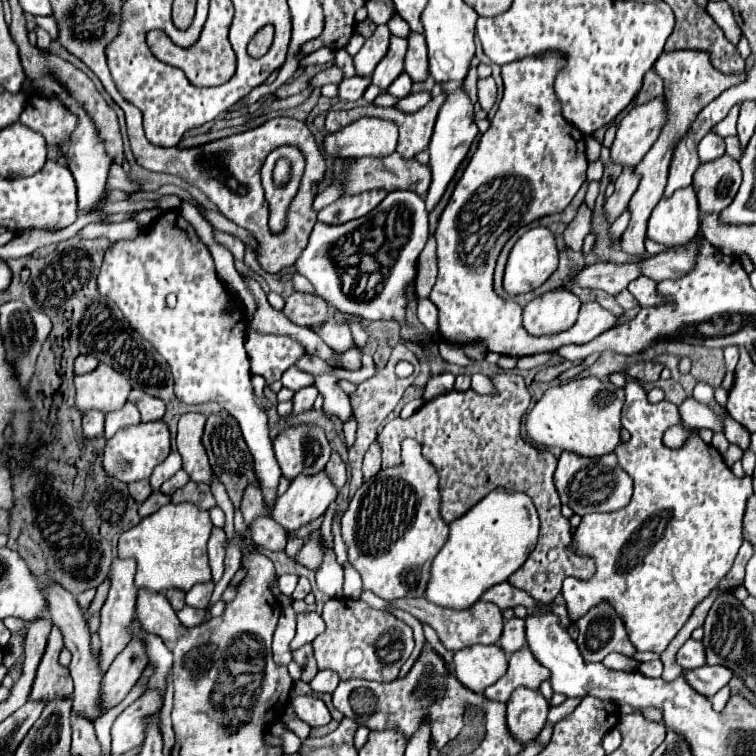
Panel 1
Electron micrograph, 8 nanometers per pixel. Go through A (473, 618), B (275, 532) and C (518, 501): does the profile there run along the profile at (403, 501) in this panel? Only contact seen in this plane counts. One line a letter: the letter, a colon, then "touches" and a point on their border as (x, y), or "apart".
A: touches (407, 597)
B: apart
C: touches (434, 559)

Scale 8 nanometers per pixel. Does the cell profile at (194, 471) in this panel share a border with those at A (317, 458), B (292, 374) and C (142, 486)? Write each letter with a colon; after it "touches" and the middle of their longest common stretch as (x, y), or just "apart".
A: apart
B: apart
C: apart

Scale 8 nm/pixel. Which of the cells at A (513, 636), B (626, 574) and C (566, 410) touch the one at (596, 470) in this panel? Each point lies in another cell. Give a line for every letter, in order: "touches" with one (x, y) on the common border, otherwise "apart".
A: apart
B: touches (632, 493)
C: touches (587, 456)

